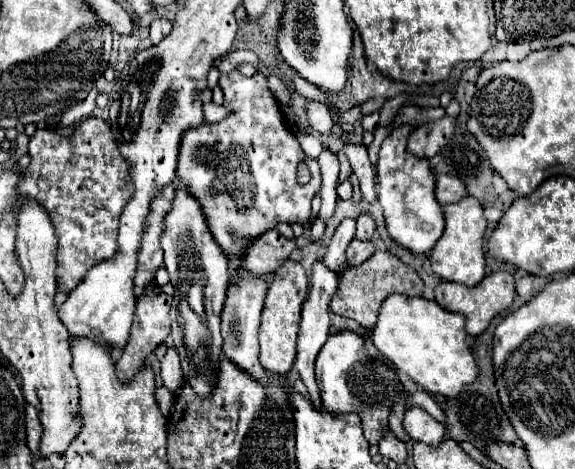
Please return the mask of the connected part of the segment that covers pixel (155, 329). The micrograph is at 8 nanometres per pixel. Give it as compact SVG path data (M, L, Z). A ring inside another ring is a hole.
M147 284L147 288L143 290L143 296L137 298L135 318L133 318L133 326L131 326L131 338L129 338L125 350L123 350L123 356L117 362L117 376L121 380L131 380L135 376L135 372L139 370L139 366L145 362L147 354L151 350L155 350L159 344L163 344L163 340L169 336L169 332L171 332L169 306L172 301L173 296L167 297L163 292L155 292L155 288L151 284Z

